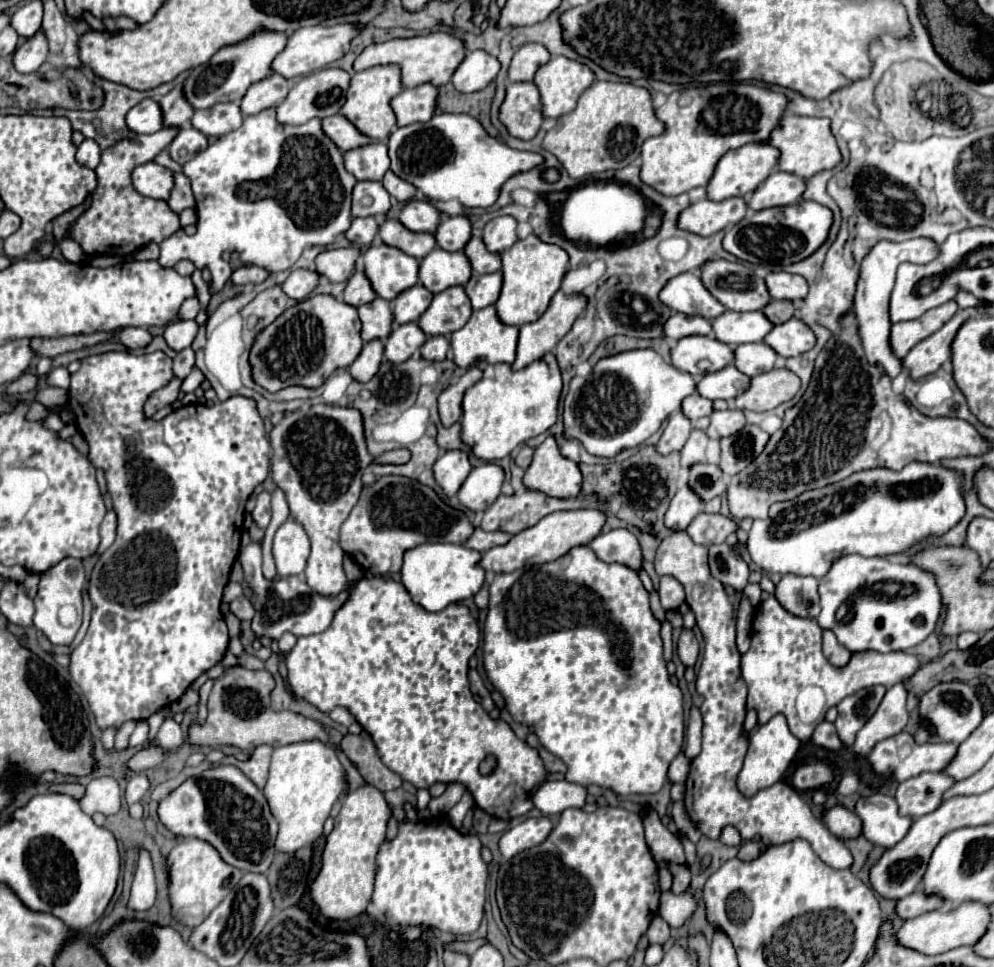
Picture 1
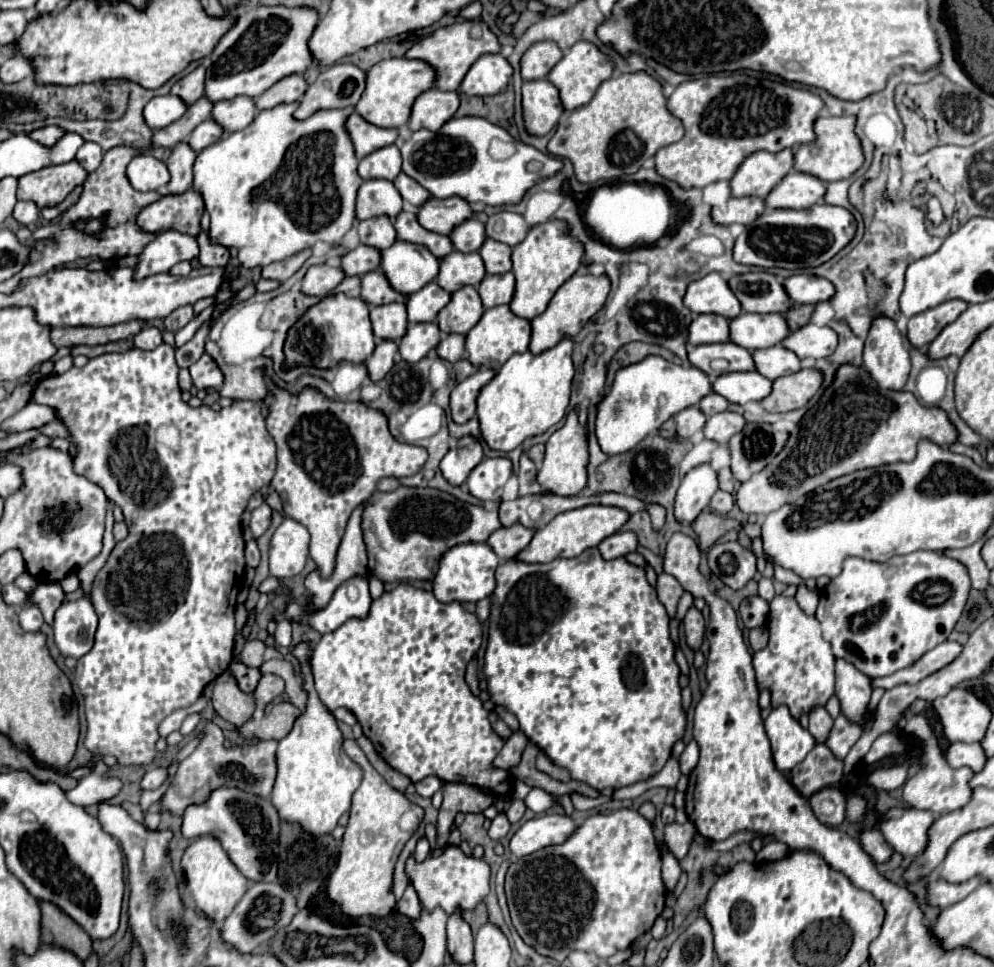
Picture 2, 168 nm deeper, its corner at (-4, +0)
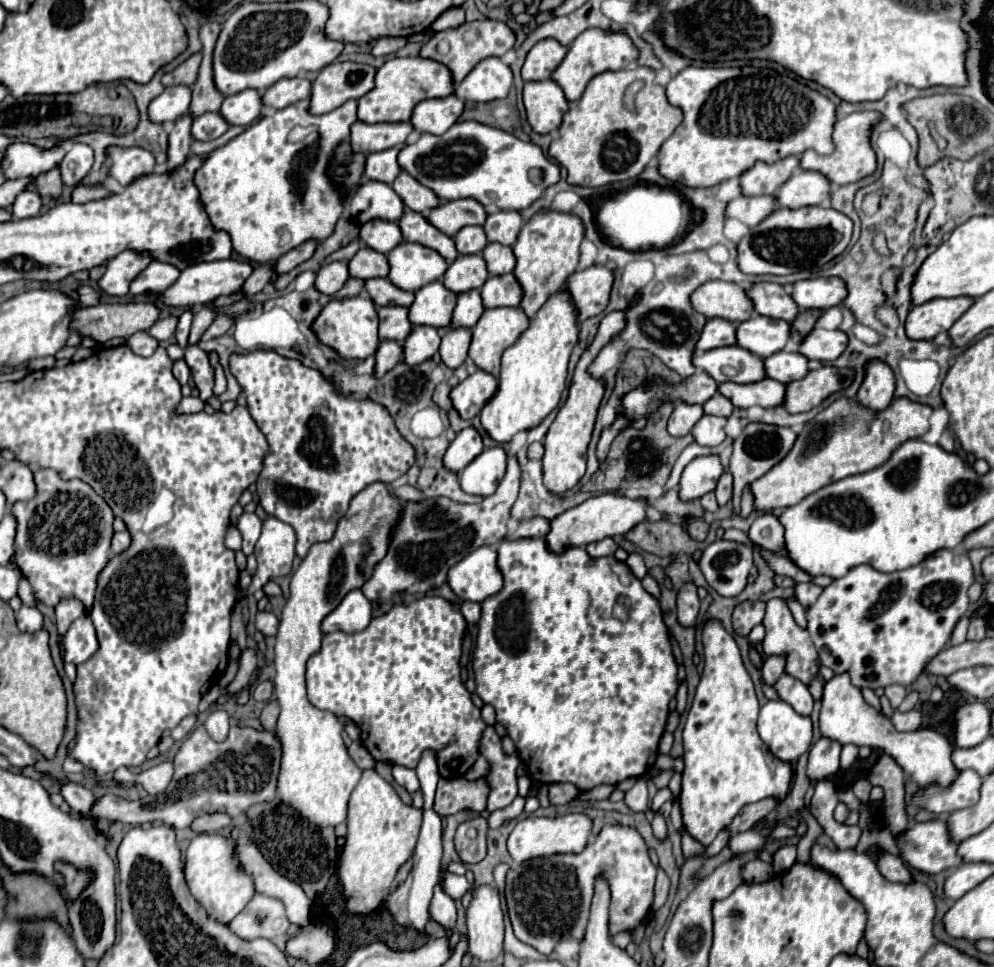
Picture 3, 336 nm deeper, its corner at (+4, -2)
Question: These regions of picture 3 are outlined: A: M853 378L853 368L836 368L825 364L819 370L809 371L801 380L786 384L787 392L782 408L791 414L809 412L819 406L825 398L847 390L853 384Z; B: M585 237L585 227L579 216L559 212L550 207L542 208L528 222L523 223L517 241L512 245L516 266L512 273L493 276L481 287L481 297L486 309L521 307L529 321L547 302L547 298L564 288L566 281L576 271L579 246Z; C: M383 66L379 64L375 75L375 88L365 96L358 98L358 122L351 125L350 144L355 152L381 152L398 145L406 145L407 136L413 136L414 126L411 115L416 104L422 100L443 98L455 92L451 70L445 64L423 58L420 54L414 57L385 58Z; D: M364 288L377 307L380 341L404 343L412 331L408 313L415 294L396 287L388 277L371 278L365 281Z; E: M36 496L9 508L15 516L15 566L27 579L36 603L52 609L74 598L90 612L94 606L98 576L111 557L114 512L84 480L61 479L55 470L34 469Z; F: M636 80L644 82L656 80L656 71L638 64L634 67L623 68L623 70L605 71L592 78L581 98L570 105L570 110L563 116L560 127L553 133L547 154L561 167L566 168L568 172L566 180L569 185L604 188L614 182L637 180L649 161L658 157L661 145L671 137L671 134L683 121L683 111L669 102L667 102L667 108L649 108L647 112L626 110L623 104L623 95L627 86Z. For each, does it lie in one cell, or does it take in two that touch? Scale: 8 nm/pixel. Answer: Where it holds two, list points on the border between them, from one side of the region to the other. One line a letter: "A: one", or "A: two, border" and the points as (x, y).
A: one
B: two, border (511, 273), (522, 288), (523, 295), (520, 306)
C: two, border (358, 121), (362, 120), (367, 123), (409, 121)
D: two, border (409, 307), (407, 305), (385, 305), (377, 308)
E: one
F: one

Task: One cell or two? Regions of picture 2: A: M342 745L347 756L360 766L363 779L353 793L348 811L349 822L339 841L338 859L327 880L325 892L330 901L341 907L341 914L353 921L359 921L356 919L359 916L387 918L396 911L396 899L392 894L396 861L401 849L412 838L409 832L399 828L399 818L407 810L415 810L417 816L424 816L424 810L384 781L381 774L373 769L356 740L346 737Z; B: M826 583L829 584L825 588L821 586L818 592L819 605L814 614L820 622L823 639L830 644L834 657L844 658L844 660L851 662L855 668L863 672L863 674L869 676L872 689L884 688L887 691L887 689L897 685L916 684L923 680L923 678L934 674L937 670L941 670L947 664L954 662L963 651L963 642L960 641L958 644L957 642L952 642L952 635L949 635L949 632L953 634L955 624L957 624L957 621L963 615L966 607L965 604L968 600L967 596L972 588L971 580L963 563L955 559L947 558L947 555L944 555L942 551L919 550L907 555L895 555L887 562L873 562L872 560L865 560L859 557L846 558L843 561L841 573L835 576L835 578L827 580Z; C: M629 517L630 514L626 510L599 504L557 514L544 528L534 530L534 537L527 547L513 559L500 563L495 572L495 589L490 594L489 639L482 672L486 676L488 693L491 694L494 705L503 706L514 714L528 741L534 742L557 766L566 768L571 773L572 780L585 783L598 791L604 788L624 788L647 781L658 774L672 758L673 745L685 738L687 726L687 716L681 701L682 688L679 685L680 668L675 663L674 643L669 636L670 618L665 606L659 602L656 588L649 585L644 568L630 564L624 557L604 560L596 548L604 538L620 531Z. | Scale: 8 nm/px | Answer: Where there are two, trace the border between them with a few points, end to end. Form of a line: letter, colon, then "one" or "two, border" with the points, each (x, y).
A: one
B: two, border (950, 638), (928, 649), (912, 664), (897, 669), (888, 675), (875, 676), (870, 679)
C: two, border (595, 548), (589, 547), (575, 557), (557, 557), (548, 562), (525, 562), (511, 559)

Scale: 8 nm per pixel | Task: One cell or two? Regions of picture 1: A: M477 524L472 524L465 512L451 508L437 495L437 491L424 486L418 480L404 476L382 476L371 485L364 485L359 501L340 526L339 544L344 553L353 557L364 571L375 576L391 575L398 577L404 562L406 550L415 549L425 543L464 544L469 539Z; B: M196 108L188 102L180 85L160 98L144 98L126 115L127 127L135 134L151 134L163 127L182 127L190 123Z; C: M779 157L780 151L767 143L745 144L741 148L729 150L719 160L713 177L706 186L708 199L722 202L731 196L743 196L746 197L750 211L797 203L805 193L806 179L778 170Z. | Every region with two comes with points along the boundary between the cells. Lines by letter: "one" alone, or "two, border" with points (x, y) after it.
A: one
B: two, border (158, 99), (162, 109), (164, 126)
C: two, border (777, 169), (753, 192), (745, 196)

